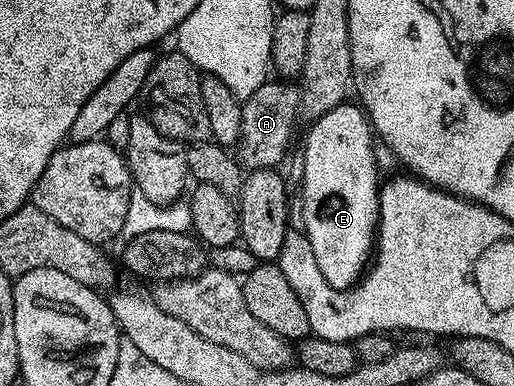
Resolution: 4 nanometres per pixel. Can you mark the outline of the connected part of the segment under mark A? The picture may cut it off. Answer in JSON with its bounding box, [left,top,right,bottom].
[238,82,302,169]

